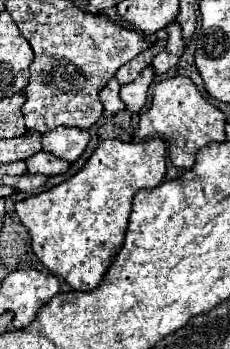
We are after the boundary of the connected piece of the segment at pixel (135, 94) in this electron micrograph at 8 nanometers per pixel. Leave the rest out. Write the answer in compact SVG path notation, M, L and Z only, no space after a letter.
M146 67L132 83L122 85L120 89L120 99L126 103L126 109L130 111L140 111L146 105L148 99L148 87L154 79L154 67Z

